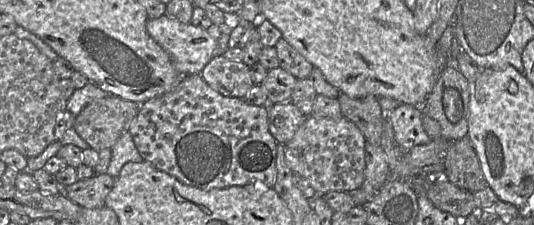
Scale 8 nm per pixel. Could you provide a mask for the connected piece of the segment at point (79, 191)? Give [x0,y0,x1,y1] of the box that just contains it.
[60,173,115,209]

